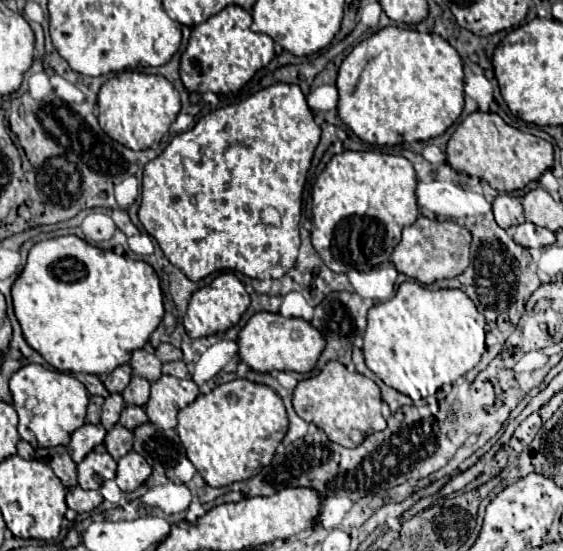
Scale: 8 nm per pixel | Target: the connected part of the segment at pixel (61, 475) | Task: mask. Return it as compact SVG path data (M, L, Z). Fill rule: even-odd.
M55 446L55 448L39 448L35 452L35 458L49 464L57 478L63 482L63 486L71 488L77 484L77 466L71 460L69 452L65 446Z

